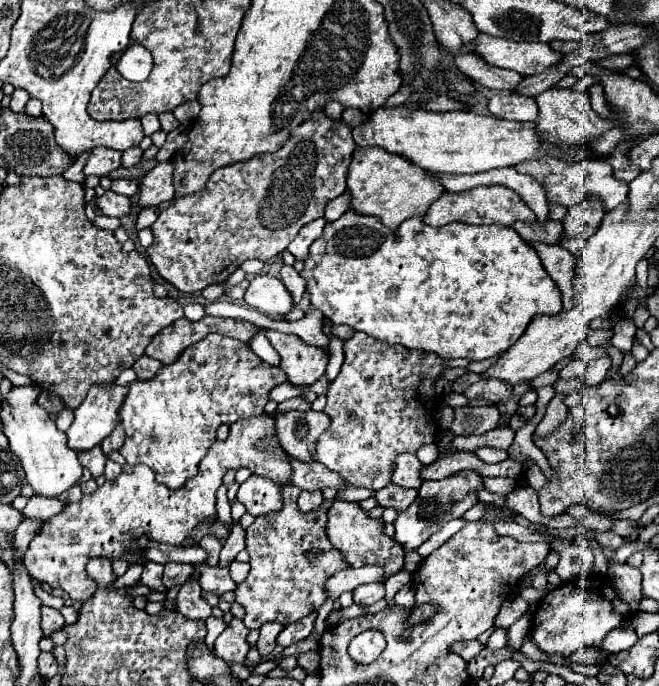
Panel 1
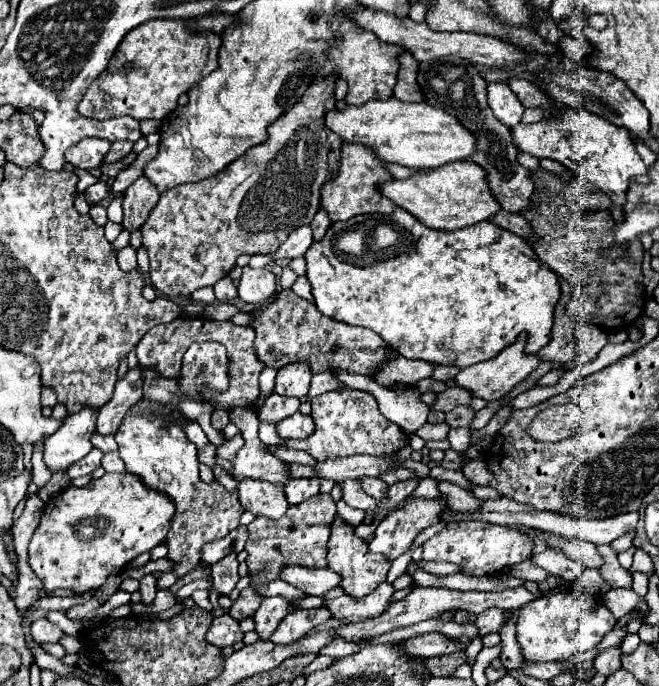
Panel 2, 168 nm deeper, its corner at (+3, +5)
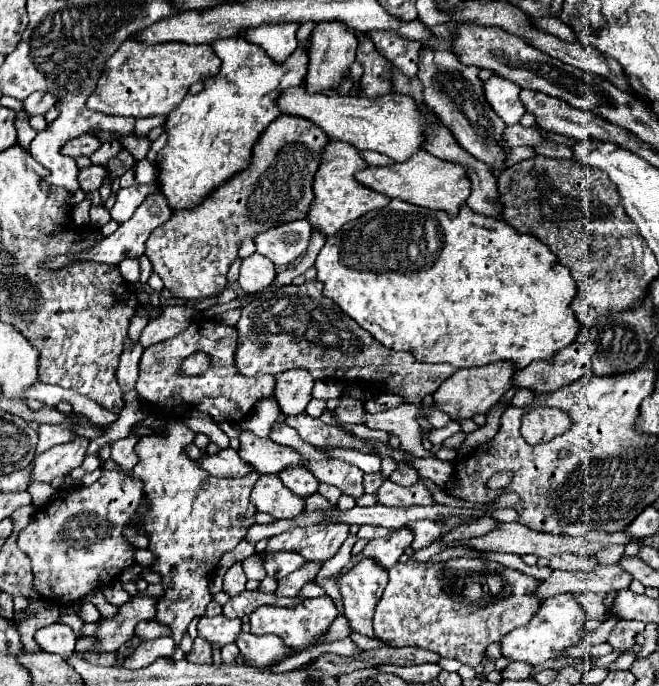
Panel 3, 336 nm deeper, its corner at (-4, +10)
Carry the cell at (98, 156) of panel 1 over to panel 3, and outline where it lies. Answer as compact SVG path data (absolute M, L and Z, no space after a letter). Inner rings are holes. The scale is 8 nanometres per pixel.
M82 134L74 140L68 140L62 146L62 154L72 156L72 158L80 158L80 156L92 156L98 148L102 146L102 140L98 136L92 134Z

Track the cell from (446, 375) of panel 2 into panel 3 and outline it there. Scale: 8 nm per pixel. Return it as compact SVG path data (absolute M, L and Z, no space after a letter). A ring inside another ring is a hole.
M318 280L270 290L272 292L266 290L254 298L252 304L246 304L240 322L236 324L240 342L236 350L236 366L246 376L306 368L316 380L384 382L390 392L404 396L406 402L422 402L426 394L436 392L438 386L456 372L450 364L418 362L408 352L396 352L394 348L382 346L370 332L360 328L344 312L338 312L338 308L322 296L322 284ZM324 314L332 314L332 318L324 318Z

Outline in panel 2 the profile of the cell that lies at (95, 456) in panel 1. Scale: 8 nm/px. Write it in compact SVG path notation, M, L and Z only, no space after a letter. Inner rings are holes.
M91 449L91 453L87 457L83 457L81 461L77 461L75 465L69 467L69 479L75 479L75 477L81 477L81 475L89 475L93 473L99 465L101 465L101 457L103 453L99 449Z

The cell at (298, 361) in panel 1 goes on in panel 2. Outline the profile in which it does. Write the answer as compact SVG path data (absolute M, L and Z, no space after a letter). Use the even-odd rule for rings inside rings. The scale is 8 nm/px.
M291 363L279 369L277 373L277 385L275 393L283 397L305 397L309 391L309 381L311 381L311 369L307 363Z

